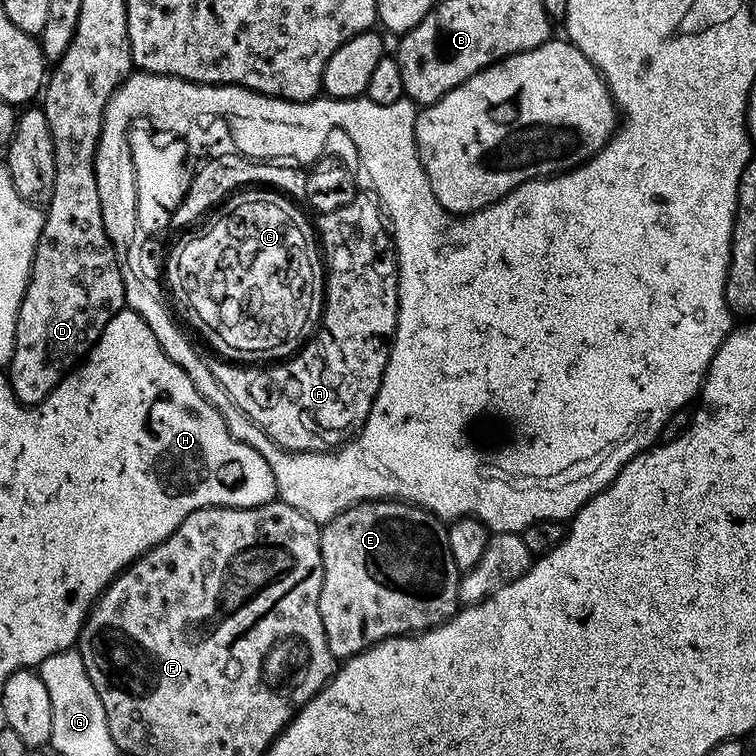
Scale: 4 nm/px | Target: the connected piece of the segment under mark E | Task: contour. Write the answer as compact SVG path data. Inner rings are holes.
M368 500L347 508L321 527L320 549L324 577L318 614L322 614L322 630L326 630L326 646L330 646L330 654L337 661L357 656L391 636L407 636L436 628L456 615L461 607L458 582L462 572L448 549L445 521L416 504L403 500Z

